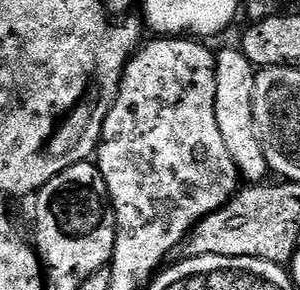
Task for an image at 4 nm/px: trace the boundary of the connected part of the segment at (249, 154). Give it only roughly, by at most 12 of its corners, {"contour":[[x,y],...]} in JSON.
{"contour":[[215,53],[217,127],[247,183],[269,170],[253,123],[256,66]]}

